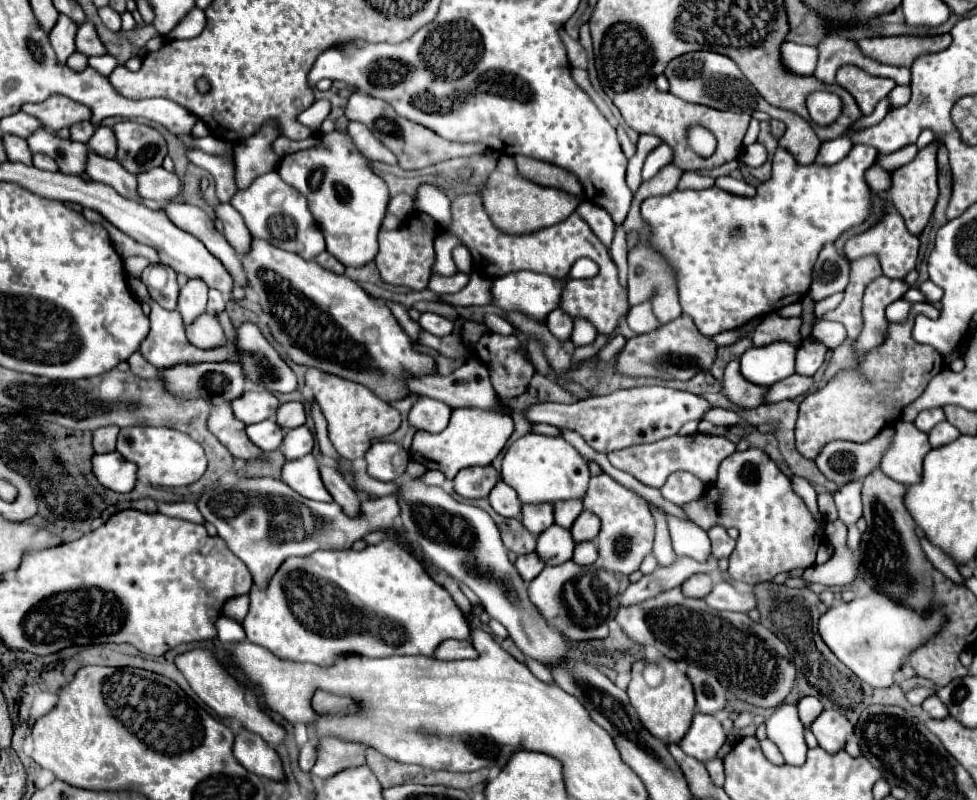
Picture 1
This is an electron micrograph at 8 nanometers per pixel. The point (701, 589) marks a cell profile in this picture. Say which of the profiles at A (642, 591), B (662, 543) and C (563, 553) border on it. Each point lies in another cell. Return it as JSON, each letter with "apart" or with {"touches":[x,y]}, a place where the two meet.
{"A":{"touches":[695,574]},"B":"apart","C":"apart"}

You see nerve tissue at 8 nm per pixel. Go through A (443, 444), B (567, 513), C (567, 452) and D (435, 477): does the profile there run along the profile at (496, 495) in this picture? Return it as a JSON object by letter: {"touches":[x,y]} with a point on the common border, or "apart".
{"A":"apart","B":"apart","C":{"touches":[513,489]},"D":"apart"}

